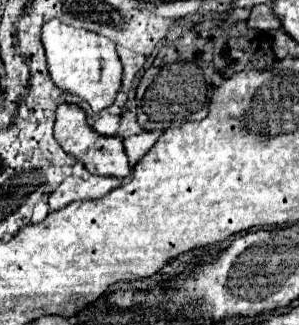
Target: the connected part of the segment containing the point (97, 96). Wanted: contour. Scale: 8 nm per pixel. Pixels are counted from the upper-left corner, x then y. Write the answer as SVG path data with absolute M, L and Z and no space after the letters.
M50 19L42 25L42 45L46 49L48 73L58 89L78 95L96 113L114 103L120 89L122 63L118 59L116 45L110 39L86 29L68 27L58 19Z

